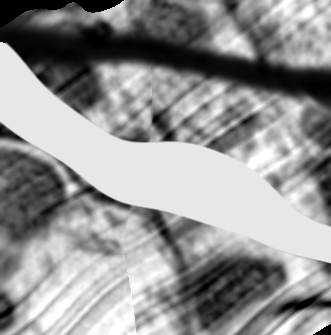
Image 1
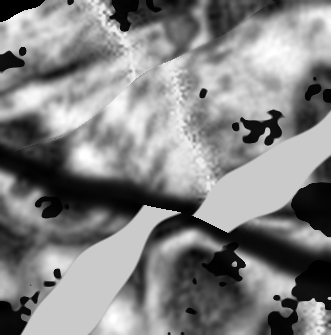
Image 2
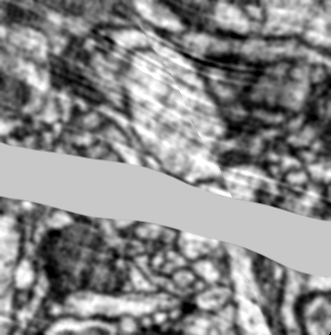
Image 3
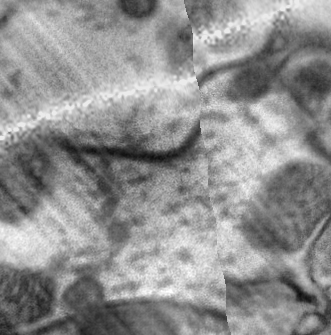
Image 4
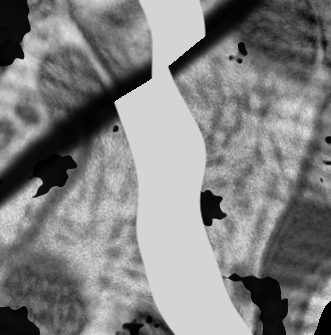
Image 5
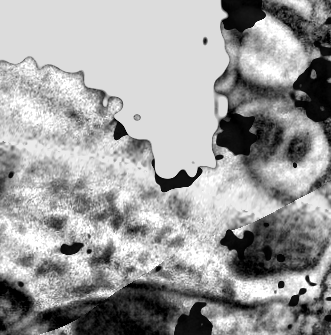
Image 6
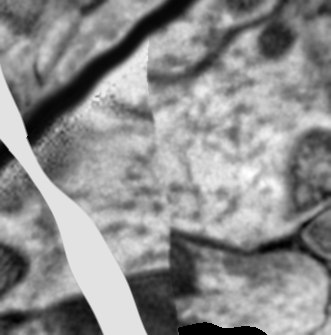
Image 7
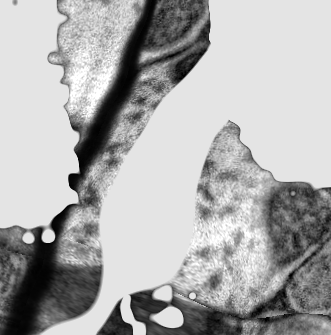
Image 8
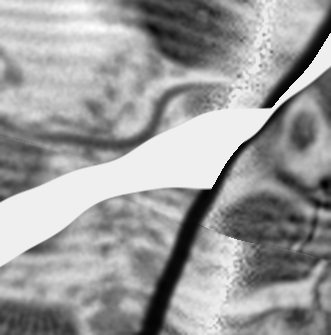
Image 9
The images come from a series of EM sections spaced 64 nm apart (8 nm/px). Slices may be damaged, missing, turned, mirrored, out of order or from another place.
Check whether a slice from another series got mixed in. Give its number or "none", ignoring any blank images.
3

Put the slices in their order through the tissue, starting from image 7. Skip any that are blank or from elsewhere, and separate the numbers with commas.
7, 8, 5, 1, 4, 2, 9, 6

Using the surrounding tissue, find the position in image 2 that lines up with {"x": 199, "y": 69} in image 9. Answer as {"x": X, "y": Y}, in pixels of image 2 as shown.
{"x": 185, "y": 251}

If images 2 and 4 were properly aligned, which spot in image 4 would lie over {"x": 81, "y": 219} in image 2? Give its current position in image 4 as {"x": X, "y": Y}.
{"x": 303, "y": 67}

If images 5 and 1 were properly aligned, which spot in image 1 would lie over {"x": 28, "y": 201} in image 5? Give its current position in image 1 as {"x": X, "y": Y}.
{"x": 153, "y": 245}

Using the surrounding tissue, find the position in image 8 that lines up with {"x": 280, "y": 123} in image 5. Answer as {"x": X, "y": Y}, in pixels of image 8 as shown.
{"x": 233, "y": 279}

